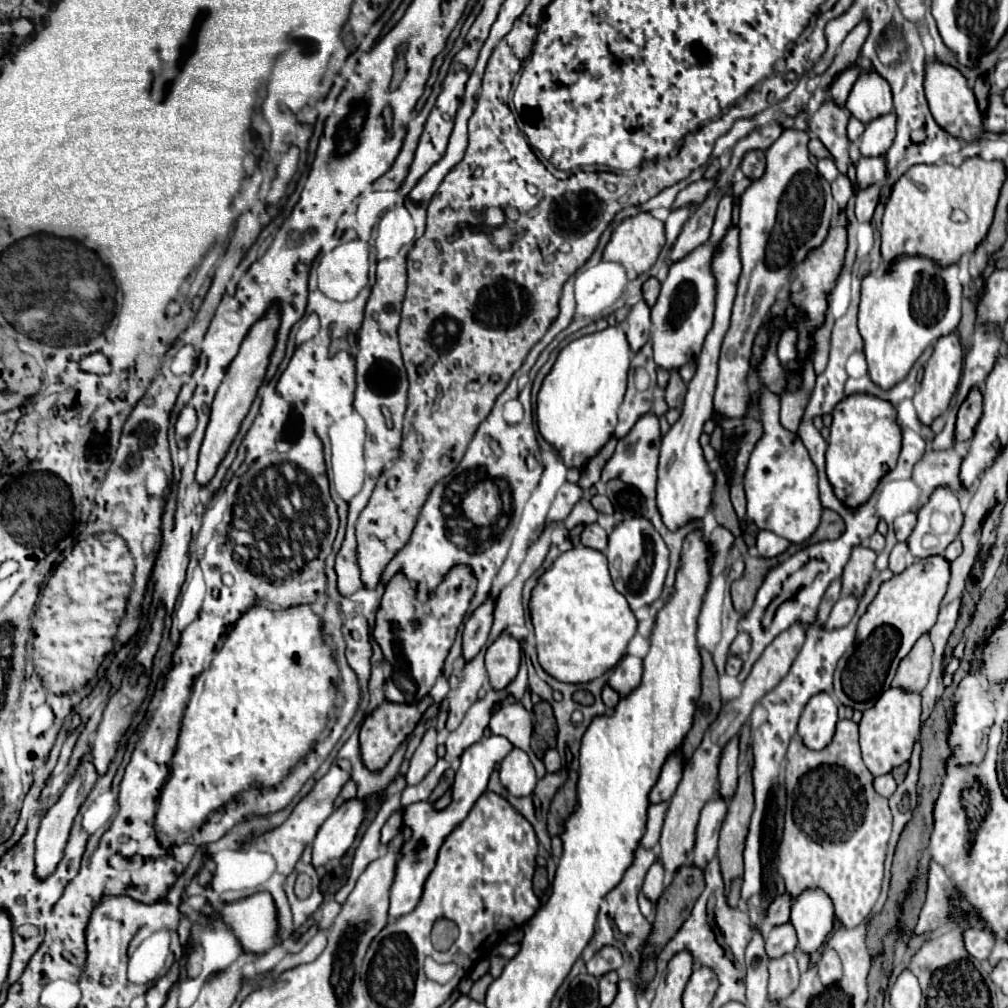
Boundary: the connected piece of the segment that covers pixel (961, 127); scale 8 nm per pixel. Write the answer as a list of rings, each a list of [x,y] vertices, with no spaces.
[[[939,59],[927,61],[927,65],[925,65],[925,95],[927,95],[929,109],[935,117],[935,121],[951,135],[961,137],[965,141],[975,141],[979,137],[995,139],[993,133],[983,131],[977,99],[975,99],[971,87],[967,85],[967,79],[963,77],[963,73],[959,69],[955,69],[953,65],[943,65]]]

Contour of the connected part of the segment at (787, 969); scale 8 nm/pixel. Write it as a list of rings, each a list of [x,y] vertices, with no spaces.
[[[783,955],[777,961],[769,961],[769,999],[783,999],[787,997],[799,983],[799,969],[795,955]]]

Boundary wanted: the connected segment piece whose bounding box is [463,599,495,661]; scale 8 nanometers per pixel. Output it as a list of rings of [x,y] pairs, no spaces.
[[[487,599],[481,607],[477,607],[473,611],[473,615],[469,617],[469,621],[465,623],[463,629],[463,657],[465,661],[473,659],[479,649],[485,645],[491,623],[493,623],[493,601]]]

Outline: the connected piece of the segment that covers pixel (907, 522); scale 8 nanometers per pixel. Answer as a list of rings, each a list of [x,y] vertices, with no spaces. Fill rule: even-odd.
[[[903,513],[903,515],[895,517],[893,527],[895,527],[897,541],[907,541],[907,537],[911,535],[911,531],[915,527],[915,521],[917,521],[917,513]]]

